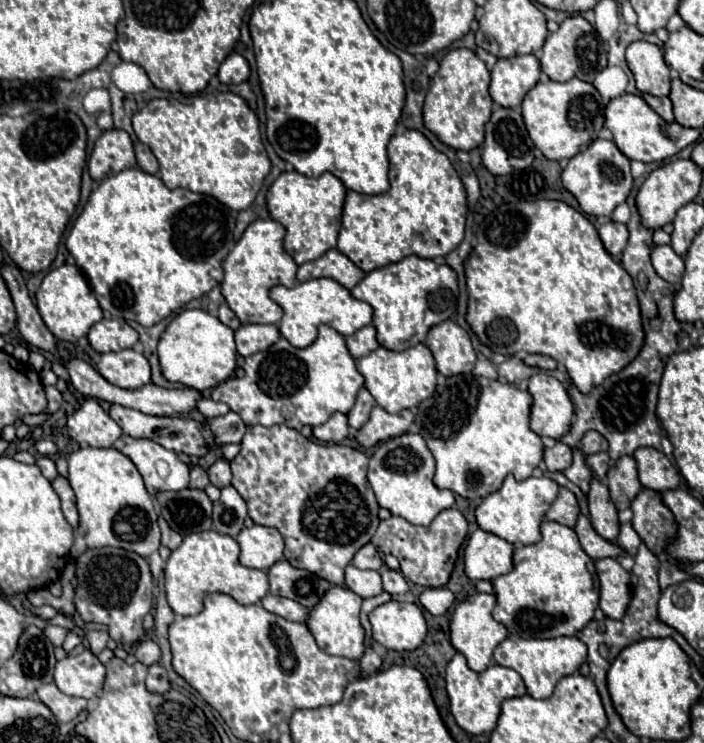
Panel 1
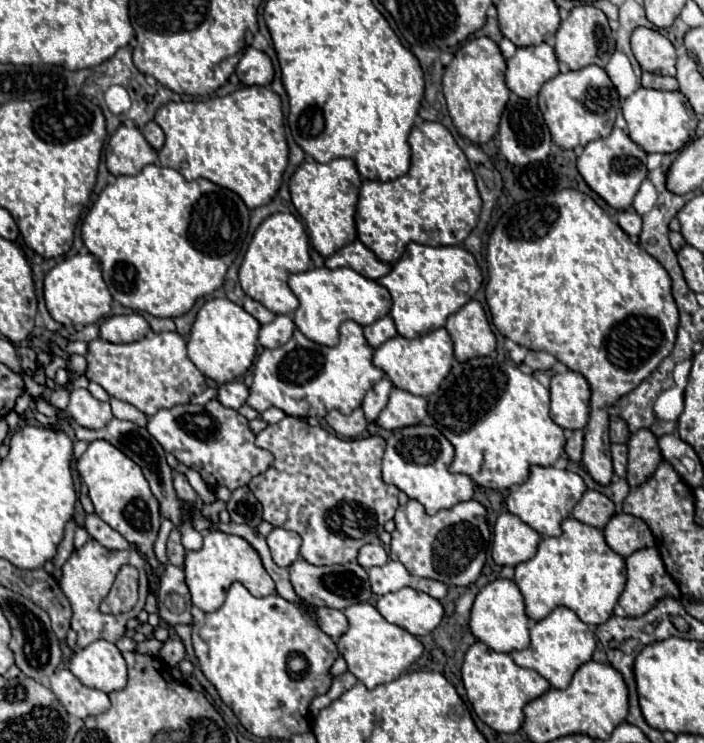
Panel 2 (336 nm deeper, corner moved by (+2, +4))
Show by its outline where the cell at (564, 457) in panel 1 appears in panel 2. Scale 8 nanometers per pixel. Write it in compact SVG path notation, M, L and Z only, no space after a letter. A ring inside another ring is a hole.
M572 431L570 437L566 439L564 451L566 451L570 461L580 461L582 459L582 437L584 437L582 431Z

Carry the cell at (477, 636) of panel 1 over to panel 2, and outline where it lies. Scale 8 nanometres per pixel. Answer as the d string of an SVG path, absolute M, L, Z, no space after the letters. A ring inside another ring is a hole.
M496 579L476 595L470 613L470 631L478 641L486 643L496 653L512 653L516 649L526 649L530 645L524 599L514 581Z

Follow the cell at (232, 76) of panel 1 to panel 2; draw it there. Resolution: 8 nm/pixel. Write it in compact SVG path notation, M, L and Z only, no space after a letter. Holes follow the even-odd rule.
M248 47L236 67L236 75L244 85L268 85L274 77L274 67L262 51Z

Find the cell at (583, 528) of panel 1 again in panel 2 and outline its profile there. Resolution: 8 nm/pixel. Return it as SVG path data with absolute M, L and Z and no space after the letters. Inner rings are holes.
M626 513L614 515L606 523L602 533L604 533L608 547L622 557L632 555L634 551L644 549L644 547L654 547L652 531L642 519L634 515L626 515Z

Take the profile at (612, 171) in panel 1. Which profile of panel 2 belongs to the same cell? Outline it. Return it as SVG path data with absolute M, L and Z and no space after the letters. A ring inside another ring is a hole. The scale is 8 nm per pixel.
M614 129L606 139L590 141L578 157L576 167L588 187L614 209L628 209L632 205L634 195L638 193L640 183L646 179L648 173L646 153L622 129Z

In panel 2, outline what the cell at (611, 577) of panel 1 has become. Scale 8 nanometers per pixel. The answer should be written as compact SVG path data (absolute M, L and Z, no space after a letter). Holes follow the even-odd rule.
M652 547L652 549L640 549L634 555L628 555L626 557L626 587L624 587L624 591L622 591L620 599L618 599L618 605L626 611L626 615L628 617L640 617L650 607L654 607L658 599L662 599L666 595L672 595L674 599L678 599L680 589L672 581L672 577L668 575L658 549L656 547Z

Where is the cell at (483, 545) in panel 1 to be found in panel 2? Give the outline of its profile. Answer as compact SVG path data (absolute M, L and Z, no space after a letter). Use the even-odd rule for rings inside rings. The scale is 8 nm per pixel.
M502 513L494 525L494 541L492 541L492 559L496 565L518 565L528 561L538 547L540 535L522 523L516 515Z

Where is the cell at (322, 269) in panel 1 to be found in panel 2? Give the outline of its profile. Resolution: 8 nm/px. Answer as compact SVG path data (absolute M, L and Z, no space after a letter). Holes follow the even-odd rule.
M352 241L352 243L344 245L342 249L338 249L332 257L328 257L324 261L324 265L328 269L348 266L368 279L380 279L390 271L390 265L378 261L374 257L374 253L370 249L366 249L360 241Z

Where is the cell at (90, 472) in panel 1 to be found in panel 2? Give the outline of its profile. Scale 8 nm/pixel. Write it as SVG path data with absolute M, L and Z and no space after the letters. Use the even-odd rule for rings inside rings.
M92 441L86 453L76 461L76 471L88 487L96 515L134 545L152 567L156 567L158 559L154 555L154 541L160 529L160 513L158 501L150 493L140 467L108 441Z

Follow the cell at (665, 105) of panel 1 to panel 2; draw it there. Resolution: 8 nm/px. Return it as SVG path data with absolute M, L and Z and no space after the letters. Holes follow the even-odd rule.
M642 73L642 87L650 87L650 89L658 89L658 91L676 91L678 81L674 77Z

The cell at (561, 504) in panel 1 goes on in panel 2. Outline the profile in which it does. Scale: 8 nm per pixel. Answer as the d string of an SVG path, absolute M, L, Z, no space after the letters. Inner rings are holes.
M590 489L582 495L582 499L572 509L574 519L598 529L602 529L612 515L614 515L614 503L602 493Z

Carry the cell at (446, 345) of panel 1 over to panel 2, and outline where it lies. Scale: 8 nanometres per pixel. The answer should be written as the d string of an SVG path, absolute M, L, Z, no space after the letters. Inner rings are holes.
M470 299L460 311L450 315L446 331L454 343L454 357L458 361L490 355L496 349L496 337L488 325L482 305Z

